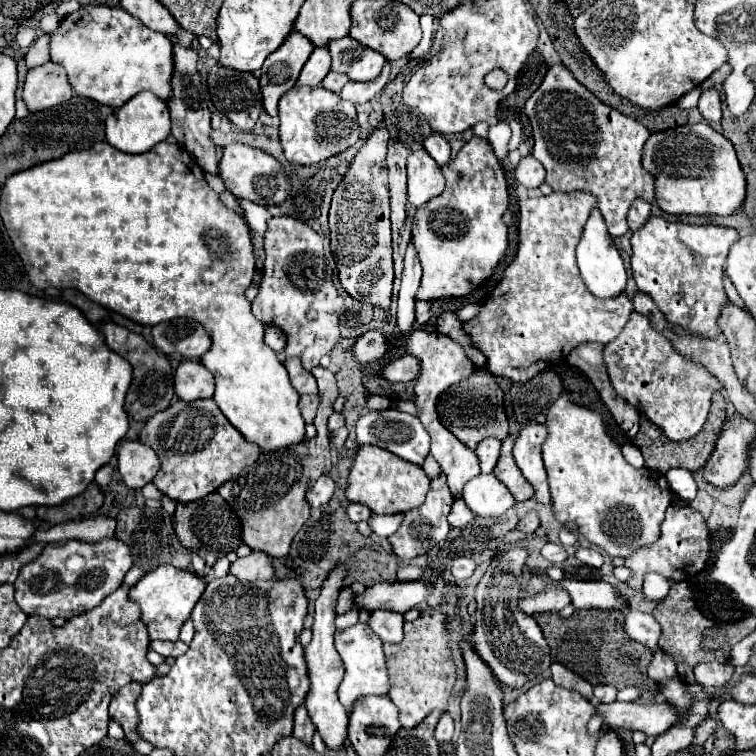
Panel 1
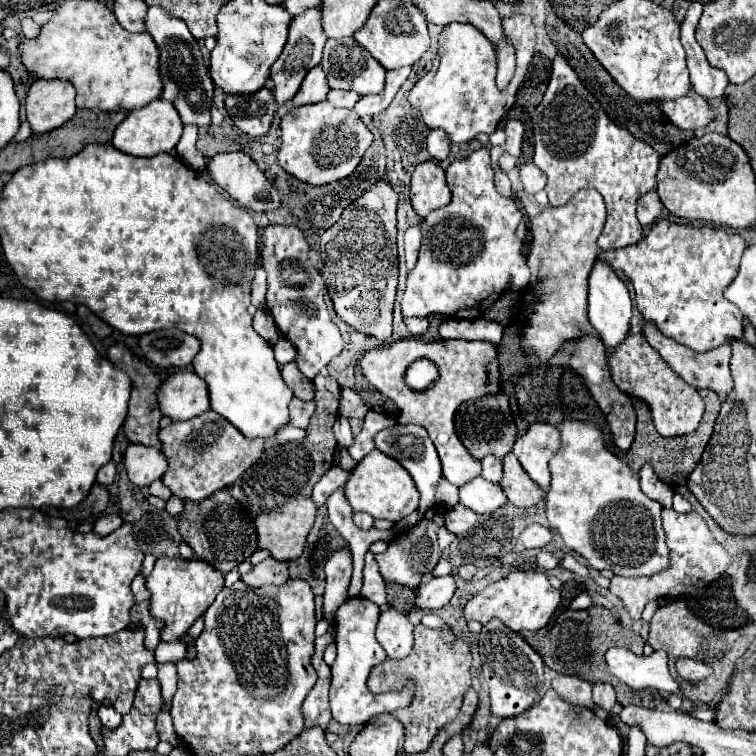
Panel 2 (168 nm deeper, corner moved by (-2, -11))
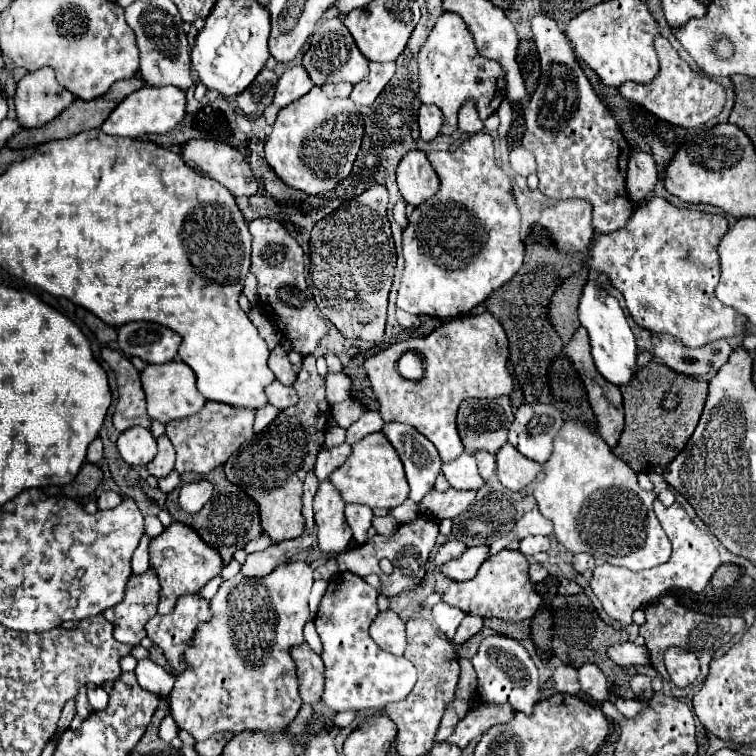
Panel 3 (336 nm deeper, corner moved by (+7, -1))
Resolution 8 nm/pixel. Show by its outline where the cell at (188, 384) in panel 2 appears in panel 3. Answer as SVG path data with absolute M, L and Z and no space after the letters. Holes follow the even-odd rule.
M170 361L170 363L162 363L162 365L146 365L144 371L140 373L140 381L146 391L148 417L156 419L164 425L170 421L180 421L180 419L192 417L206 403L206 399L196 389L194 371L182 361Z

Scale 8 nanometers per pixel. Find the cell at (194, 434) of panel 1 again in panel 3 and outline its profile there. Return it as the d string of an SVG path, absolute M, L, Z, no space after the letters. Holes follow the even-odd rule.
M208 401L198 415L182 419L182 421L172 421L170 425L166 425L166 435L176 449L176 467L174 469L178 473L196 471L196 473L206 475L216 465L226 463L226 459L244 441L252 439L254 415L256 415L256 409L234 409L232 405L226 405L226 403Z

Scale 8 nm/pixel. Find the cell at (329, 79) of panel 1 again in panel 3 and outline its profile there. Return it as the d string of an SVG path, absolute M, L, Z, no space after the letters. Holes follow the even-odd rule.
M348 82L336 84L325 83L322 89L326 89L326 93L328 93L330 97L348 98L353 90L353 85Z

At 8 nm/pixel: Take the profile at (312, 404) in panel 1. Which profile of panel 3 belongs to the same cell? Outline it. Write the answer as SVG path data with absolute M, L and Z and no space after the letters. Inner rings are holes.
M274 381L270 387L266 387L266 397L268 397L268 403L274 405L276 409L286 409L298 401L296 391L292 387L282 385L280 381Z

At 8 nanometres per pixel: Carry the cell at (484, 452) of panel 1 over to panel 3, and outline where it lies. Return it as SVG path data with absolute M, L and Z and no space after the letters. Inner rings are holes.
M478 451L474 453L476 461L478 461L478 469L480 469L480 475L484 481L492 479L496 475L496 455L488 453L488 451Z

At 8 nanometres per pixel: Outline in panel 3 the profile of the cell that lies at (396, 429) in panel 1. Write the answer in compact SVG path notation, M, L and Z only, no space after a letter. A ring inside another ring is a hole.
M386 423L382 431L404 463L410 483L410 499L414 503L420 503L440 475L442 461L436 447L424 435L416 433L410 425Z

